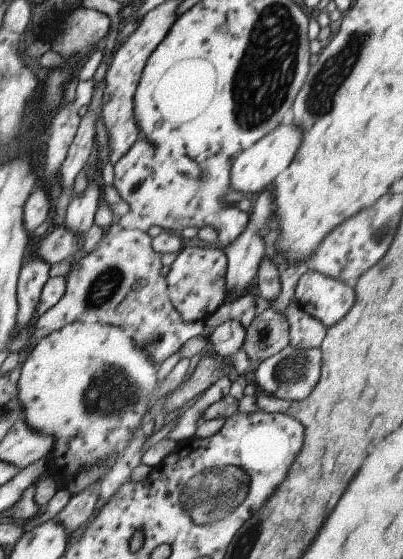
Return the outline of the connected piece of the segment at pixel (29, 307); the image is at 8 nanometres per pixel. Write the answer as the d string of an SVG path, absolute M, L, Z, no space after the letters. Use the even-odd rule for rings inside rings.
M34 251L30 252L23 259L17 280L16 332L32 318L39 301L41 288L48 277L49 264L46 264Z

